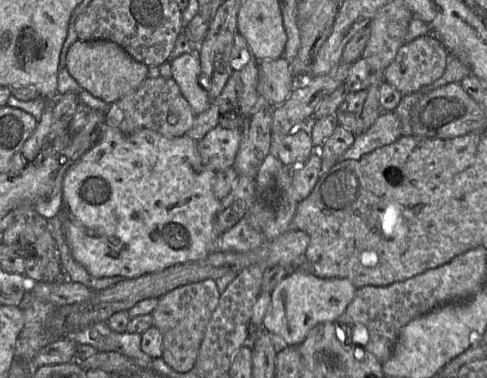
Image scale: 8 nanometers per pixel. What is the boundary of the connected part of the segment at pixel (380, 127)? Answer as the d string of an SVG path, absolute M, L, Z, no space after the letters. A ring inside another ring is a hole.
M382 112L375 123L364 133L355 137L353 145L341 157L357 160L380 147L389 145L403 136L402 123L394 112Z

